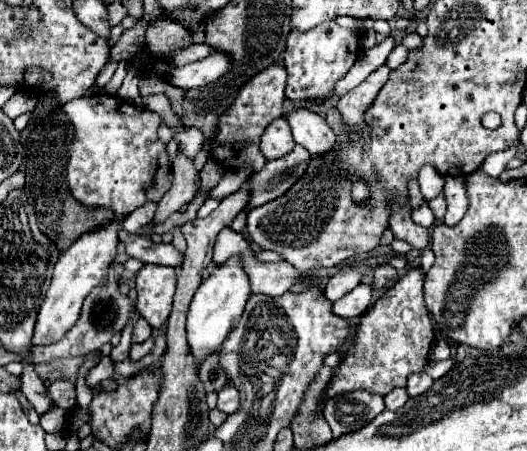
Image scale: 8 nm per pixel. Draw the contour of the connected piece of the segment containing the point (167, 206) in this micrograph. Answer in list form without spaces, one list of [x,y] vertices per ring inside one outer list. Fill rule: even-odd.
[[[179,153],[173,159],[173,173],[175,173],[173,185],[169,187],[169,191],[163,195],[163,199],[157,205],[155,223],[165,221],[171,213],[179,211],[199,191],[199,171],[195,169],[195,163],[191,157]]]

